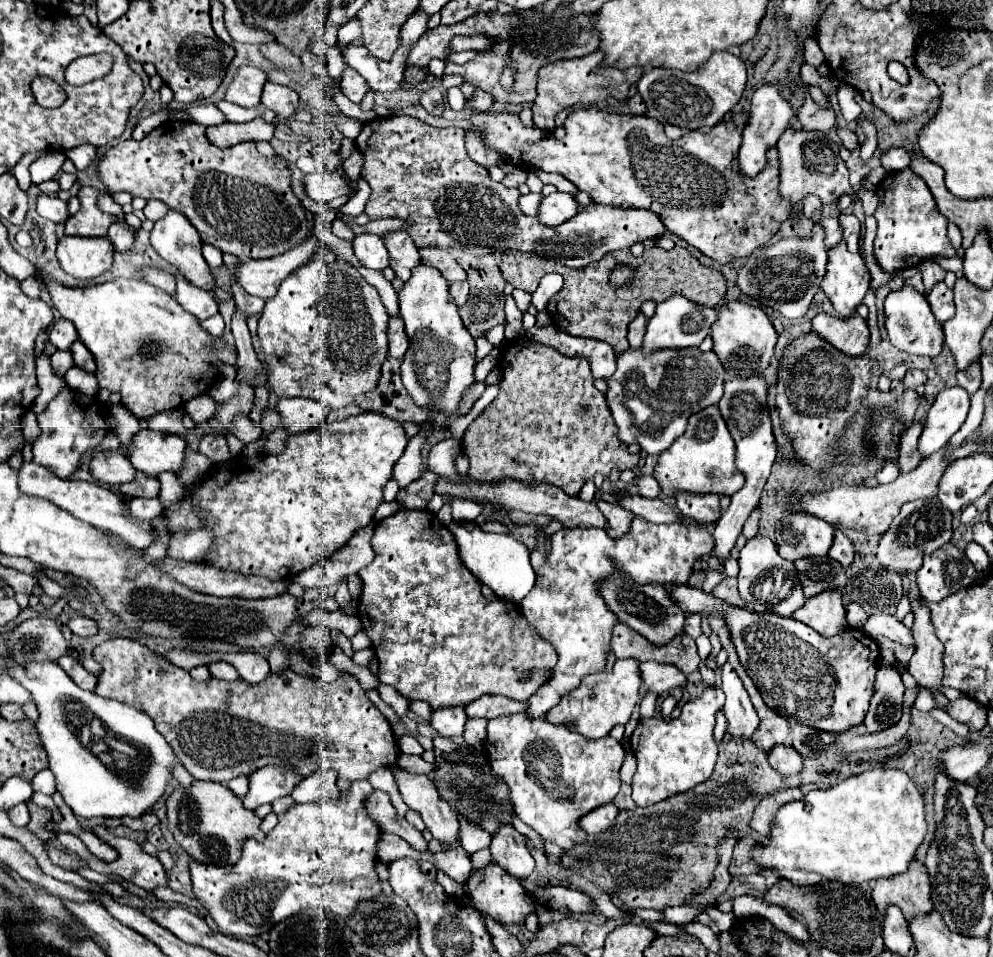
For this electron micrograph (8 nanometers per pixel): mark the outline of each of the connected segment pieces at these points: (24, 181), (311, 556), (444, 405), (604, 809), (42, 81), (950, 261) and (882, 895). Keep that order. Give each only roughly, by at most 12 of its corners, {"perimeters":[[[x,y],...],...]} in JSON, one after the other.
{"perimeters":[[[49,150],[27,152],[11,170],[23,190],[29,190],[29,164]],[[379,412],[213,464],[163,512],[219,570],[291,580],[371,524]],[[427,264],[397,292],[401,378],[439,430],[473,384],[475,340]],[[603,804],[579,820],[587,834],[613,826],[617,806]],[[35,78],[33,94],[43,108],[59,108],[65,92],[49,78]],[[959,256],[937,258],[945,270],[963,276],[963,260]],[[923,862],[875,880],[873,902],[905,918],[931,912],[931,882]]]}

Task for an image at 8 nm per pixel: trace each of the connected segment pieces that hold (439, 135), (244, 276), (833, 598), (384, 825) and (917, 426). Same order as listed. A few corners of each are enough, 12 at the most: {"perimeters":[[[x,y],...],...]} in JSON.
{"perimeters":[[[363,124],[365,214],[419,248],[537,252],[583,268],[661,238],[655,212],[589,204],[543,226],[463,128]],[[307,242],[281,256],[247,260],[237,278],[251,296],[269,300],[279,284],[319,248]],[[839,590],[809,598],[791,618],[827,638],[849,626]],[[389,794],[367,798],[367,814],[381,832],[401,836],[419,852],[427,850],[421,832],[395,812]],[[915,420],[899,446],[901,472],[911,472],[923,460],[917,444],[923,422]]]}

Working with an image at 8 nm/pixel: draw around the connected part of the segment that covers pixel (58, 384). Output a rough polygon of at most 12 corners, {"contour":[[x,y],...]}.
{"contour":[[45,354],[37,358],[37,382],[41,394],[31,410],[35,414],[47,408],[63,388],[63,376],[53,372]]}

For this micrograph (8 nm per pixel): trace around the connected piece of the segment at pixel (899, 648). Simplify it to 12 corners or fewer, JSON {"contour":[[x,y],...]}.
{"contour":[[892,642],[896,660],[908,664],[914,653],[914,647]]}

